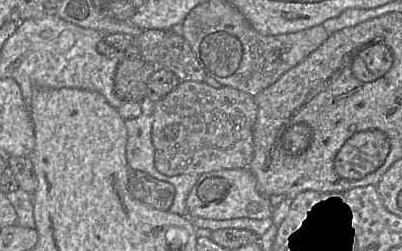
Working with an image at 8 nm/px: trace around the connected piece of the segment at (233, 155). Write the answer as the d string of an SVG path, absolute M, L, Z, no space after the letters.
M181 81L165 97L149 104L152 113L152 142L156 169L166 176L202 175L211 171L248 168L254 154L253 129L258 106L255 98L241 90L221 86L215 88L204 81Z

